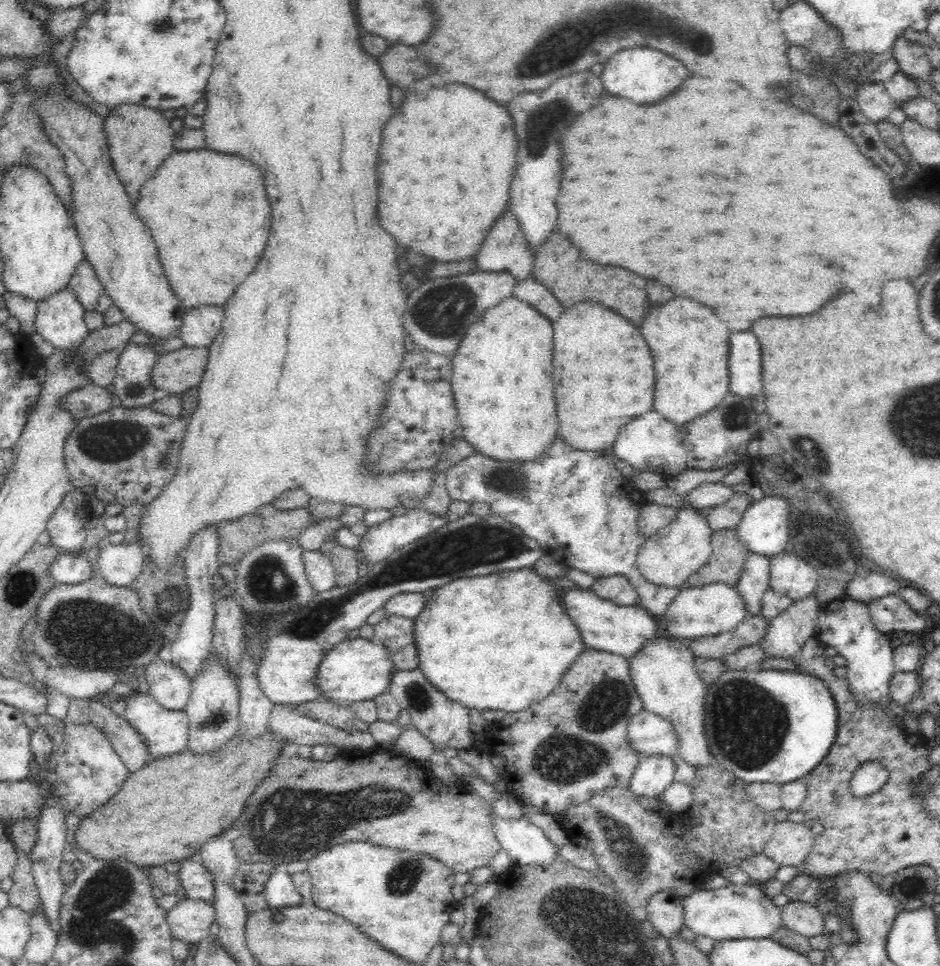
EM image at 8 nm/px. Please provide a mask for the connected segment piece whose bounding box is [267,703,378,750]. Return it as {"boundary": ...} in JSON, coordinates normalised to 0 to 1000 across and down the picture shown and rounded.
{"boundary":[[[291,728],[291,733],[287,735],[284,749],[285,758],[296,760],[302,768],[312,768],[313,770],[323,770],[326,772],[336,772],[338,770],[359,772],[360,774],[391,776],[402,770],[393,758],[367,758],[362,754],[355,754],[350,749],[340,747],[335,743],[319,739],[318,734],[313,729]]]}

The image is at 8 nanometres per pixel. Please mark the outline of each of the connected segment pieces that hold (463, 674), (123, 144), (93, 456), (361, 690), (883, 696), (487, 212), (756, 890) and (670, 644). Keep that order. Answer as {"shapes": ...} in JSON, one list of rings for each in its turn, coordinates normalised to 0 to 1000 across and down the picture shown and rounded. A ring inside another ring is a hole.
{"shapes":[[[[551,589],[532,591],[531,593],[521,593],[515,596],[487,598],[477,602],[477,605],[468,607],[462,611],[460,618],[454,621],[447,636],[439,640],[440,668],[443,668],[443,679],[445,680],[445,692],[451,701],[474,719],[474,724],[491,729],[498,735],[505,733],[506,735],[536,736],[539,738],[548,738],[566,731],[569,727],[581,723],[597,705],[600,697],[606,692],[606,688],[621,675],[623,668],[617,658],[615,649],[609,645],[609,641],[604,639],[598,621],[595,619],[595,611],[589,609],[587,605],[583,605],[581,599],[576,599],[574,595],[568,589]]],[[[134,108],[117,114],[117,119],[110,124],[115,160],[119,174],[130,187],[134,201],[140,206],[149,205],[151,192],[164,180],[165,176],[185,156],[185,134],[181,124],[172,116],[151,109]]],[[[124,418],[113,427],[80,434],[77,447],[68,453],[68,479],[74,500],[93,514],[101,514],[114,523],[126,522],[132,526],[162,520],[188,489],[198,439],[199,433],[181,432],[162,424],[160,420],[130,421]]],[[[385,658],[378,661],[367,660],[345,677],[345,681],[338,687],[334,707],[340,713],[343,723],[373,729],[394,725],[402,720],[404,716],[412,714],[415,708],[415,698],[420,693],[413,672],[401,663],[387,661]]],[[[899,617],[882,623],[872,629],[867,659],[877,668],[885,669],[890,677],[900,683],[899,703],[906,724],[915,732],[936,732],[940,738],[946,735],[946,730],[951,725],[947,720],[946,706],[954,695],[950,684],[950,671],[944,656],[930,650],[923,626],[911,623]]],[[[474,87],[470,91],[460,91],[449,97],[434,97],[432,106],[421,114],[421,118],[413,124],[413,128],[406,135],[406,151],[404,151],[404,166],[402,166],[402,230],[404,234],[413,242],[417,242],[423,253],[436,257],[443,263],[462,268],[463,271],[506,269],[509,258],[513,257],[513,251],[517,248],[519,239],[541,217],[540,199],[543,199],[543,188],[549,176],[549,155],[551,155],[551,143],[547,137],[545,120],[540,118],[536,110],[523,106],[513,95],[491,87],[487,89]]],[[[806,911],[764,920],[738,921],[734,928],[726,928],[724,931],[728,939],[727,957],[739,968],[752,969],[761,975],[816,971],[832,960],[831,940],[813,927],[811,913]]],[[[698,659],[689,663],[674,679],[668,681],[672,707],[684,733],[712,745],[721,763],[721,782],[732,791],[761,791],[749,761],[749,725],[752,709],[744,701],[739,679],[727,661]]]]}

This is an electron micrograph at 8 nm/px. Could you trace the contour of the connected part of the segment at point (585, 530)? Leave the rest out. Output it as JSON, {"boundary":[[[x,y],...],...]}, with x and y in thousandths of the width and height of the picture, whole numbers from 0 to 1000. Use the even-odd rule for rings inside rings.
{"boundary":[[[594,451],[587,460],[583,463],[583,466],[579,470],[574,471],[574,474],[566,476],[566,478],[529,478],[523,474],[518,474],[513,470],[504,469],[498,474],[494,474],[491,478],[487,478],[487,481],[481,482],[481,484],[476,487],[476,499],[474,506],[477,509],[477,514],[483,520],[515,520],[518,523],[521,523],[523,531],[532,534],[535,538],[543,540],[546,545],[549,545],[552,549],[555,549],[555,552],[562,556],[571,559],[574,562],[574,565],[581,567],[581,573],[586,575],[588,578],[596,579],[597,582],[603,586],[613,588],[628,594],[633,598],[651,596],[651,595],[662,595],[666,598],[669,598],[670,604],[674,607],[674,610],[679,613],[681,618],[680,626],[688,630],[691,636],[704,636],[709,635],[709,629],[711,629],[713,623],[722,615],[722,610],[719,609],[701,609],[691,602],[688,602],[681,589],[678,587],[678,576],[680,569],[683,567],[687,556],[684,553],[681,553],[679,550],[679,534],[681,534],[681,528],[687,520],[685,511],[682,510],[676,504],[676,501],[669,495],[664,495],[662,491],[655,487],[654,477],[652,470],[646,466],[636,467],[623,467],[623,466],[611,466],[611,463],[606,464],[602,458],[598,458],[598,453]]]}

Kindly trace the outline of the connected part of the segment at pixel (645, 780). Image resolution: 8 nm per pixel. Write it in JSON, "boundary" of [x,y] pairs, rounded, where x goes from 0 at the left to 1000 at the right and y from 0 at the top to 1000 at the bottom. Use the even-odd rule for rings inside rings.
{"boundary":[[[715,784],[682,785],[668,810],[674,825],[700,825],[715,812],[717,788]]]}

